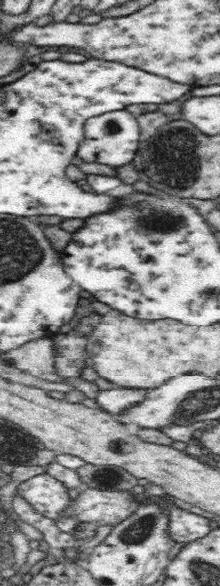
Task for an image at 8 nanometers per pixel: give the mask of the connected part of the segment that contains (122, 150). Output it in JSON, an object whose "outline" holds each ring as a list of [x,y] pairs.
{"outline":[[[116,110],[103,113],[96,117],[90,117],[83,125],[84,137],[80,141],[77,151],[78,157],[84,161],[94,161],[94,163],[106,163],[112,167],[120,167],[131,163],[139,150],[140,127],[137,116],[129,111]]]}

